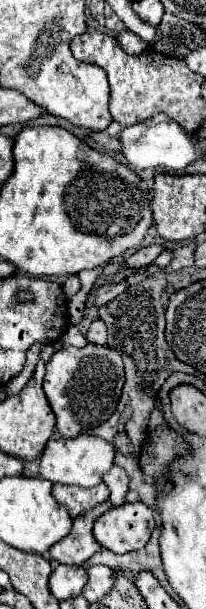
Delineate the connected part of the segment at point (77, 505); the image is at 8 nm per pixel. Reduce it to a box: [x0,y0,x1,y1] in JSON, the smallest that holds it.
[53,482,109,518]

